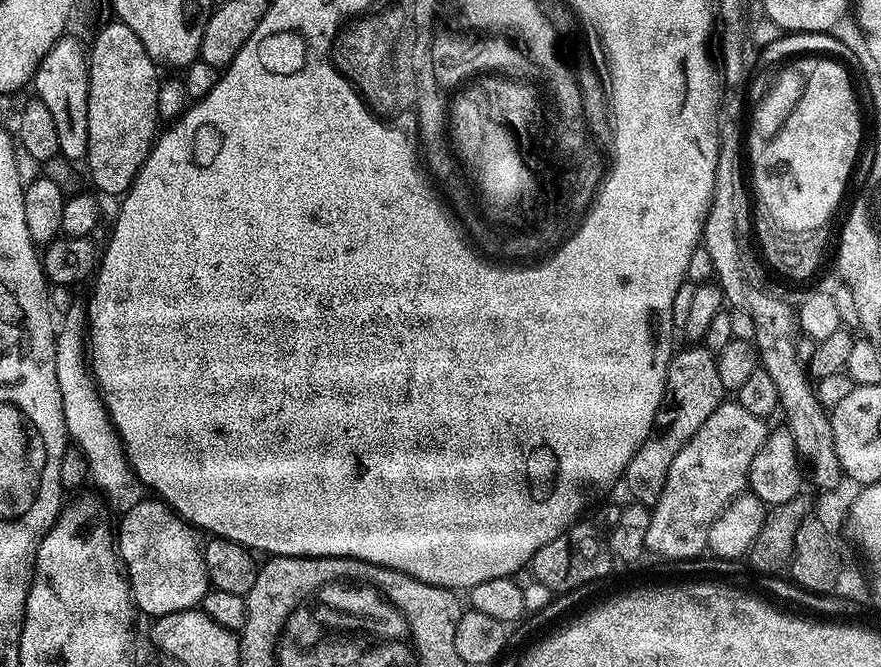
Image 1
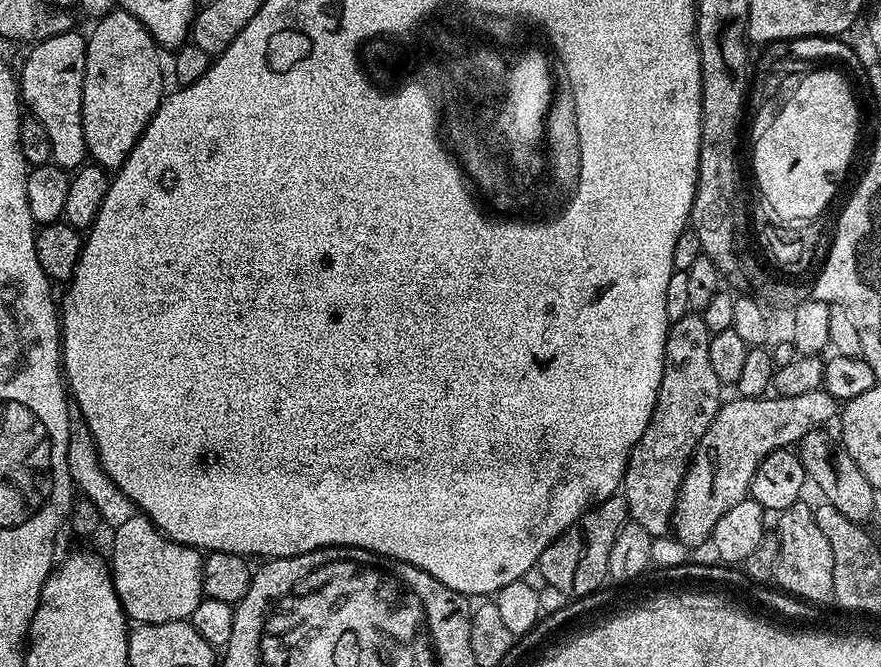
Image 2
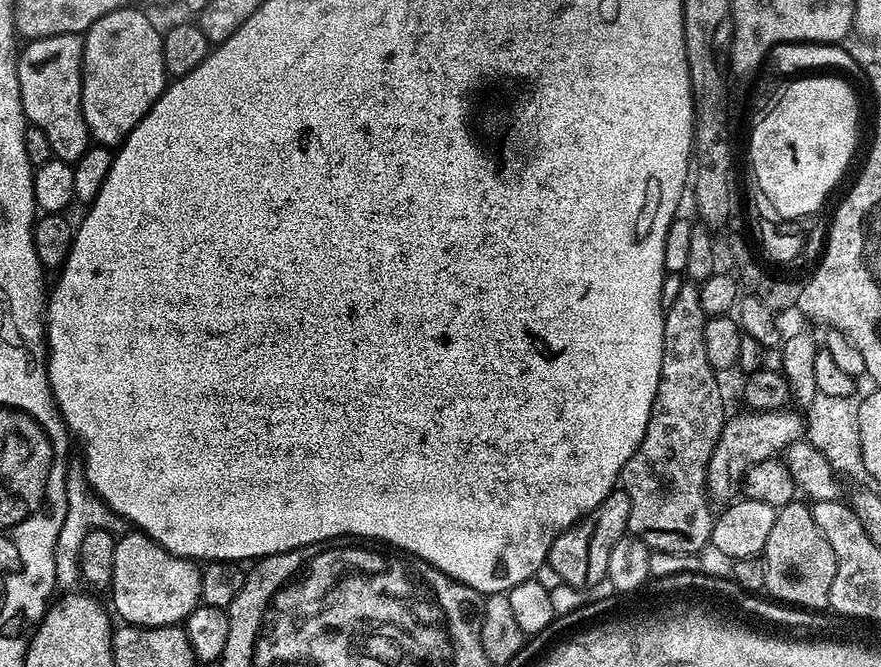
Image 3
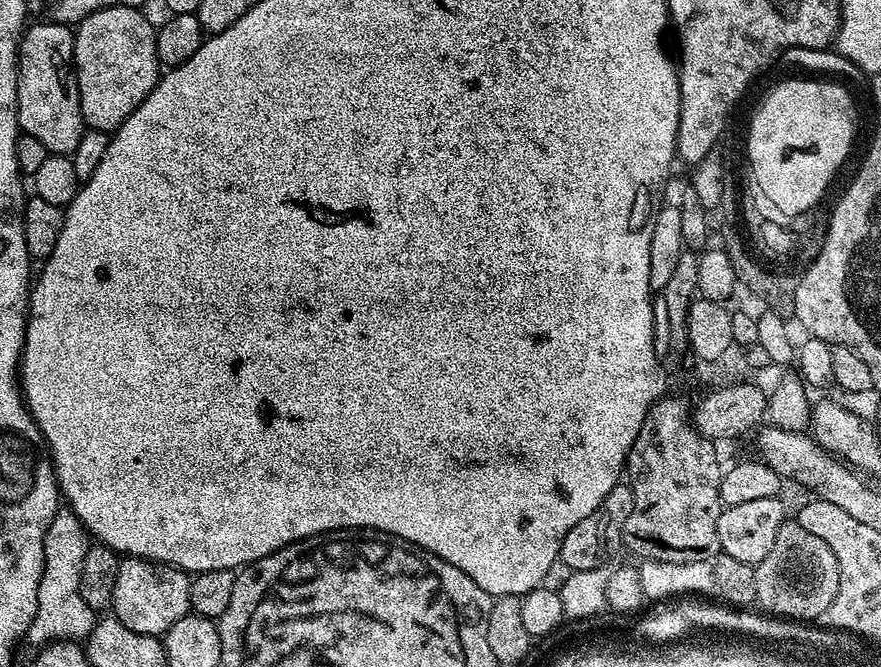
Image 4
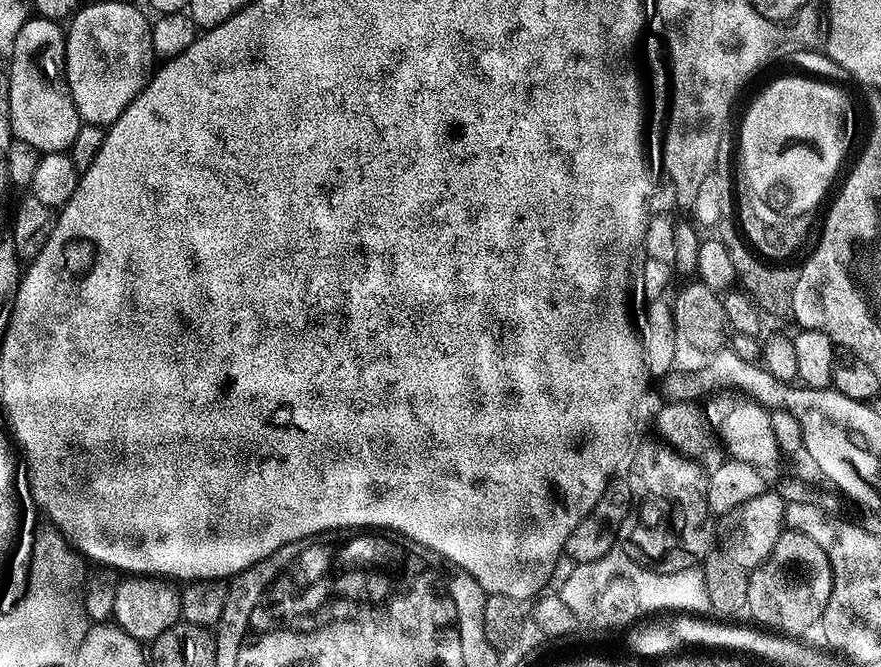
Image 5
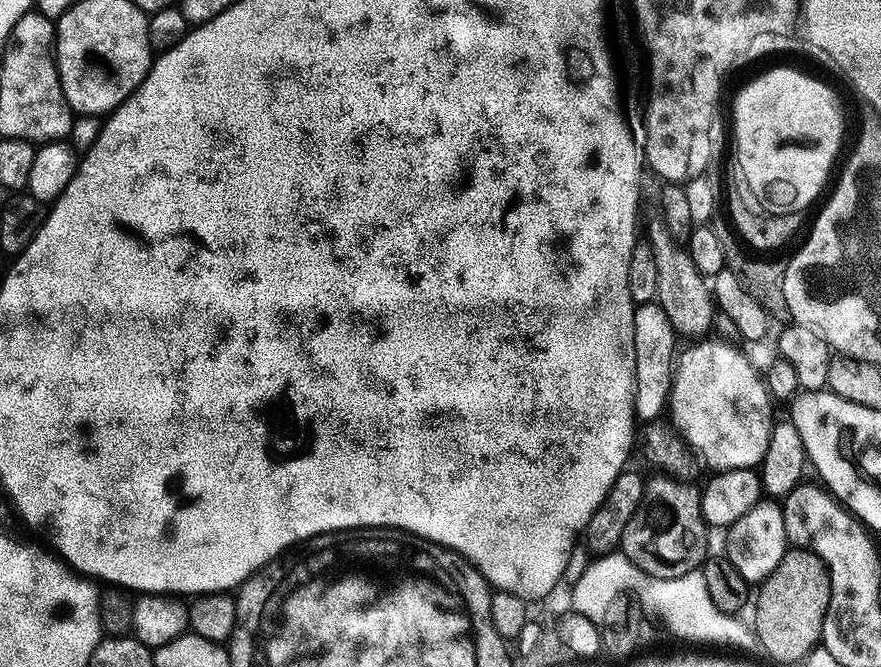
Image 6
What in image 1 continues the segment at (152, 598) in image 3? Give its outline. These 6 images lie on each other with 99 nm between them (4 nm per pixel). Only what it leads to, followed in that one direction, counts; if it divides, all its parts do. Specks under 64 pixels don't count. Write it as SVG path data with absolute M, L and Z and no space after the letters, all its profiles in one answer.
M143 498L119 520L114 543L128 577L133 605L148 618L197 607L210 587L201 533L159 498Z

